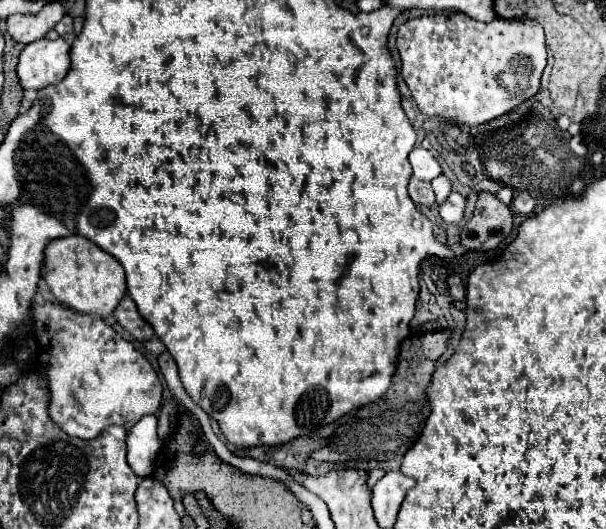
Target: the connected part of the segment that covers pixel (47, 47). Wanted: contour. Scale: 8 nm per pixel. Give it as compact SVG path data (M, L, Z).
M57 37L55 41L39 39L29 43L19 57L17 77L25 89L43 89L63 81L71 65L69 45Z

